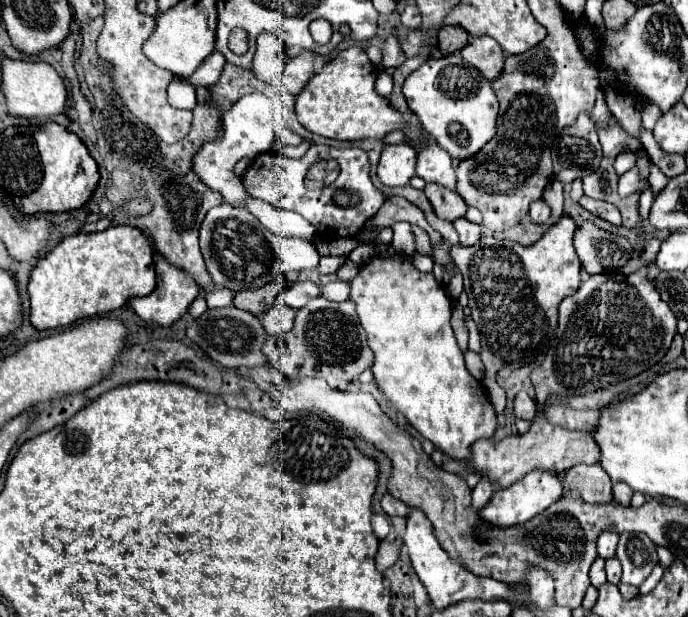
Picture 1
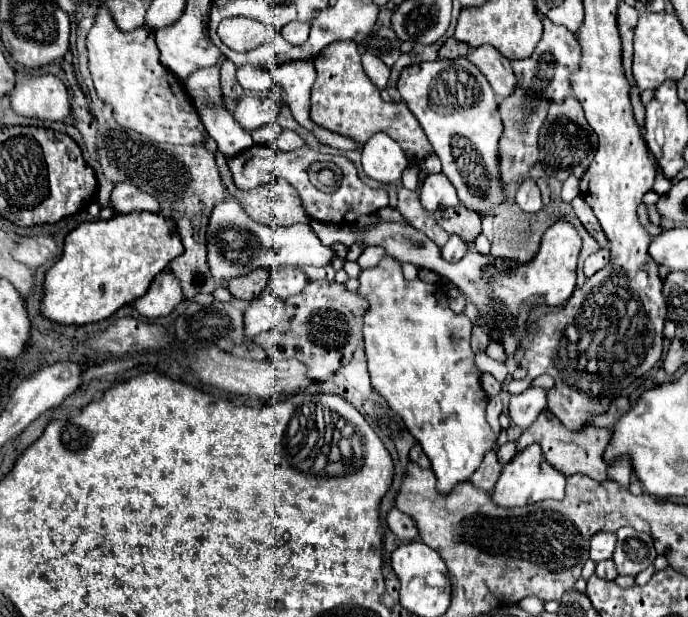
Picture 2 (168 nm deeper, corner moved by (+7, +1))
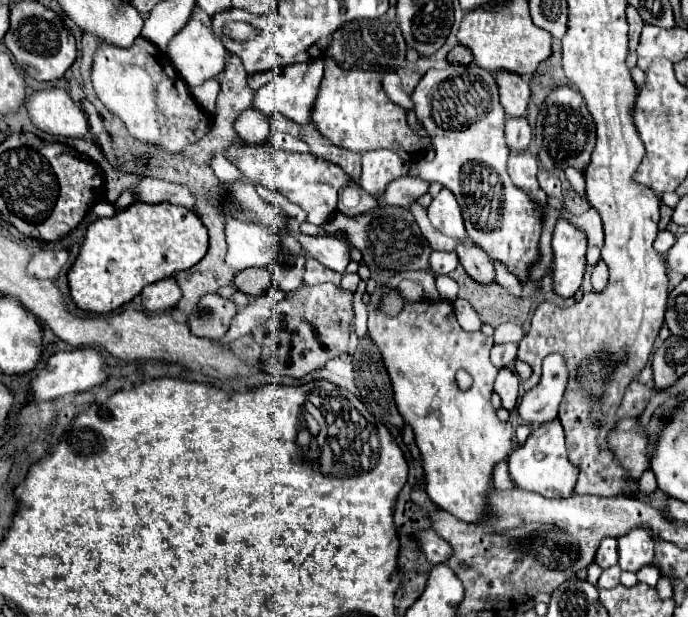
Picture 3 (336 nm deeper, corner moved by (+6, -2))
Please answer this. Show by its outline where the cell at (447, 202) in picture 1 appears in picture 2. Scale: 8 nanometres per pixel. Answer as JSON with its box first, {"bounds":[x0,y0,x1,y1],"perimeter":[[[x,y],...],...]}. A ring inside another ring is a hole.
{"bounds":[435,205,481,245],"perimeter":[[[463,205],[437,211],[435,219],[449,235],[459,235],[467,245],[473,245],[473,241],[481,233],[481,217]]]}

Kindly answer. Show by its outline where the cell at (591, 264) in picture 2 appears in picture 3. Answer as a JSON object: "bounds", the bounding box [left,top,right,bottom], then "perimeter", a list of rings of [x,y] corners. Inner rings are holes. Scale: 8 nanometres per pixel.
{"bounds":[592,260,608,292],"perimeter":[[[600,260],[596,266],[594,266],[594,272],[592,272],[592,286],[596,292],[600,292],[602,288],[606,288],[606,282],[608,282],[608,268],[606,264]]]}

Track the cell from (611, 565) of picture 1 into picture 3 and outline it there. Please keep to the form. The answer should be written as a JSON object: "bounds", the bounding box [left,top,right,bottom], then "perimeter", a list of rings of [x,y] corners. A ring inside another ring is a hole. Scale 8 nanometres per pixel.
{"bounds":[598,566,620,588],"perimeter":[[[612,566],[612,568],[606,568],[602,574],[600,574],[600,580],[598,580],[598,588],[614,588],[620,584],[620,566]]]}

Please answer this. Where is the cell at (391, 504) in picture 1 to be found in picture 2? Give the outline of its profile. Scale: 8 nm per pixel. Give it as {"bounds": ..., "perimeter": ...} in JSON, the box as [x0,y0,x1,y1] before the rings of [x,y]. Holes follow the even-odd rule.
{"bounds":[387,509,419,541],"perimeter":[[[397,509],[389,511],[387,525],[403,541],[417,541],[419,539],[419,529],[417,529],[415,521],[409,515],[405,515],[405,513],[397,511]]]}

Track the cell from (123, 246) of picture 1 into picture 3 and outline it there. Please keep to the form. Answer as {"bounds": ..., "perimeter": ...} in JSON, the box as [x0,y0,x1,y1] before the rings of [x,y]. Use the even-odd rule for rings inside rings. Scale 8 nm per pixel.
{"bounds":[68,202,208,314],"perimeter":[[[134,202],[128,208],[116,212],[110,218],[98,218],[88,226],[88,232],[84,236],[84,242],[80,246],[78,258],[68,270],[68,286],[70,286],[70,298],[72,302],[92,314],[106,314],[122,304],[130,302],[134,296],[142,292],[144,286],[150,286],[158,280],[170,278],[180,270],[192,268],[196,262],[202,260],[208,248],[208,234],[200,218],[182,206],[172,204],[144,204]]]}

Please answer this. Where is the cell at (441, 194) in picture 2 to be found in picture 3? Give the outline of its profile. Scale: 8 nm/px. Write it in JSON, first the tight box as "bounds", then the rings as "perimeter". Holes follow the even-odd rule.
{"bounds":[428,188,466,238],"perimeter":[[[442,188],[438,196],[434,196],[432,204],[428,206],[428,218],[442,234],[450,238],[466,238],[462,212],[458,210],[458,202],[450,190]]]}

